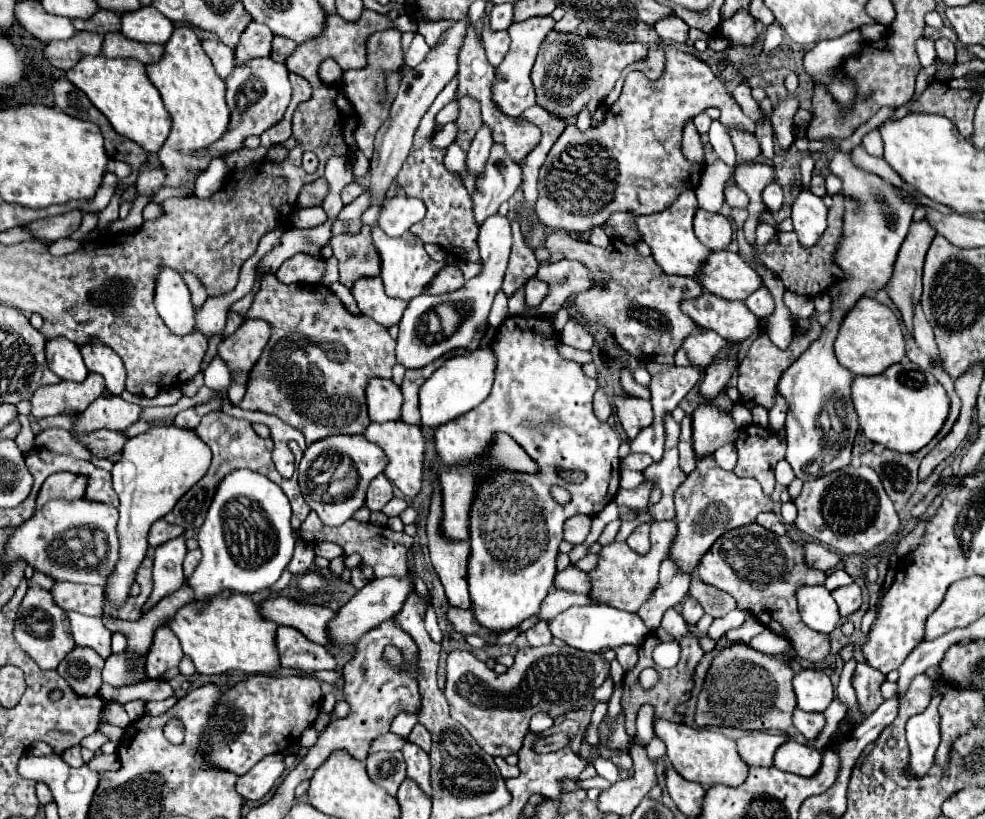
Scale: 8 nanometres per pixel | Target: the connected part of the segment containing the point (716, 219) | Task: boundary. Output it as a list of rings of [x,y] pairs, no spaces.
[[[703,208],[697,210],[693,218],[695,234],[697,238],[709,248],[709,250],[725,250],[725,246],[731,242],[731,222],[723,214],[707,212]]]

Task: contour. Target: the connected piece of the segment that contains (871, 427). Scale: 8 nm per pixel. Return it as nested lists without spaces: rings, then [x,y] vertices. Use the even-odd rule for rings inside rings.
[[[903,358],[899,364],[889,366],[879,376],[855,376],[851,384],[851,402],[859,416],[859,426],[863,428],[863,434],[871,442],[879,442],[885,448],[897,450],[897,452],[917,452],[925,444],[931,442],[931,438],[941,430],[947,412],[949,412],[949,398],[943,390],[943,386],[935,380],[935,376],[921,366],[913,364],[911,360]]]

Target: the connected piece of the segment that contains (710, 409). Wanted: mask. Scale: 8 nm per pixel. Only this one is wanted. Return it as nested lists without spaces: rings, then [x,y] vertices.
[[[701,402],[693,412],[693,446],[697,458],[713,454],[719,446],[735,442],[737,426],[731,414],[713,402]]]

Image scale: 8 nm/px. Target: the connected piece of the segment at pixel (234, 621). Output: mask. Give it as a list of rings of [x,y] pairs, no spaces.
[[[217,594],[207,600],[193,600],[189,606],[183,606],[167,626],[179,638],[185,654],[193,660],[201,674],[223,674],[235,670],[267,674],[279,670],[279,656],[275,648],[277,624],[263,620],[255,602],[245,594],[233,594],[229,598]]]

